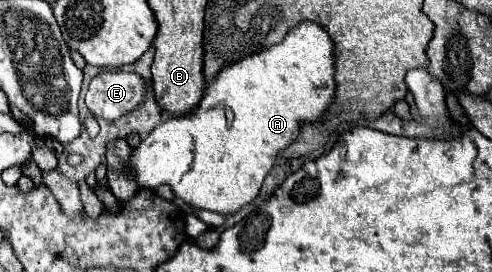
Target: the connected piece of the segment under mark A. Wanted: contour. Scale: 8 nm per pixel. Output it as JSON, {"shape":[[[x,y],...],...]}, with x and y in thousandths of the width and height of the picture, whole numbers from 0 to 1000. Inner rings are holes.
{"shape":[[[612,81],[583,118],[567,162],[506,199],[445,257],[396,419],[327,449],[278,544],[270,544],[254,632],[274,654],[283,691],[319,699],[339,676],[360,728],[396,765],[478,787],[522,728],[567,559],[608,507],[612,449],[644,449],[665,412],[665,390],[681,368],[681,331],[681,162],[652,88]]]}

